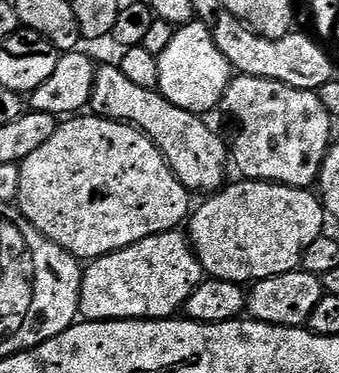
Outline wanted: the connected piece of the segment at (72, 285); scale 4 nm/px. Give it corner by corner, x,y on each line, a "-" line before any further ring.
28,230
28,246
36,250
36,278
40,278
40,282
36,282
36,306
32,306
32,314
28,314
28,318
32,318
32,322
28,322
28,350
33,350
76,325
84,270
81,259
42,236
42,232

